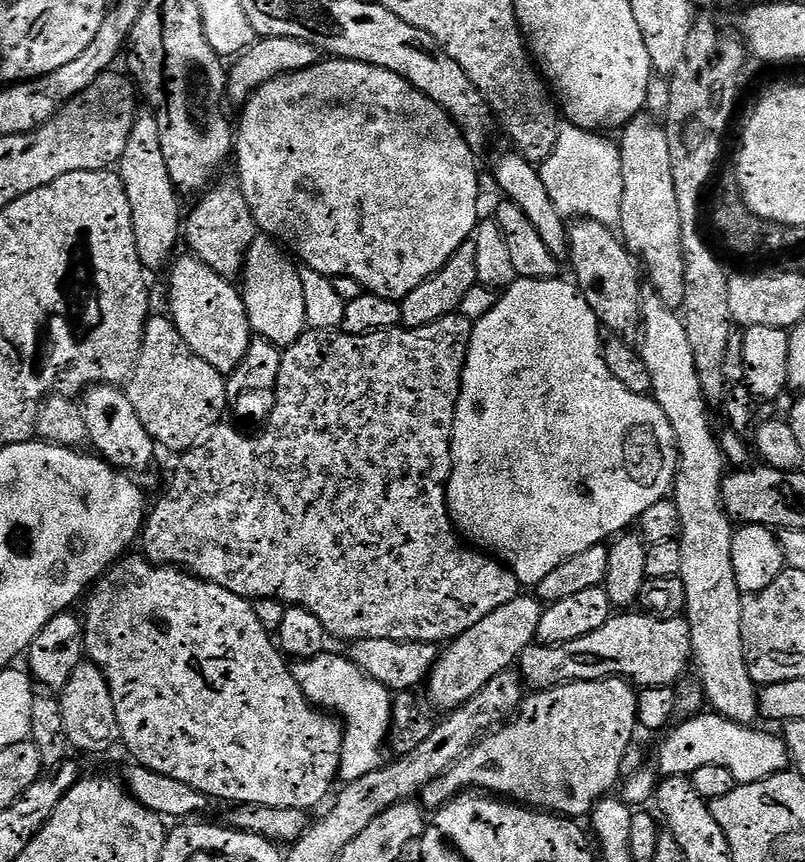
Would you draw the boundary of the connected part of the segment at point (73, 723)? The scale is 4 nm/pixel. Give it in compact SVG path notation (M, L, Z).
M85 662L70 674L70 682L59 693L60 713L66 726L69 745L84 752L104 752L112 743L120 740L118 714L114 710L114 698L104 677L104 671L96 664Z

